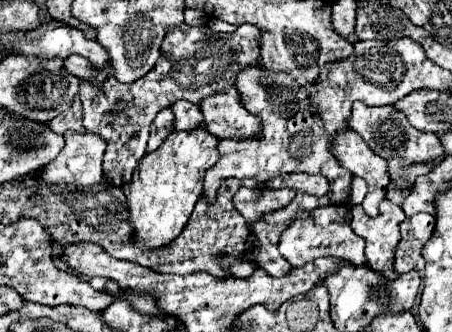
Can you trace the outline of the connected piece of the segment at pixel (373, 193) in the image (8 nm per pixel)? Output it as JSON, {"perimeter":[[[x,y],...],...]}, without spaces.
{"perimeter":[[[345,131],[335,137],[333,155],[337,155],[339,163],[355,173],[355,177],[363,177],[367,181],[367,195],[361,203],[369,217],[377,215],[379,203],[385,199],[385,191],[389,185],[389,171],[387,161],[379,155],[373,155],[365,141],[355,131]]]}

